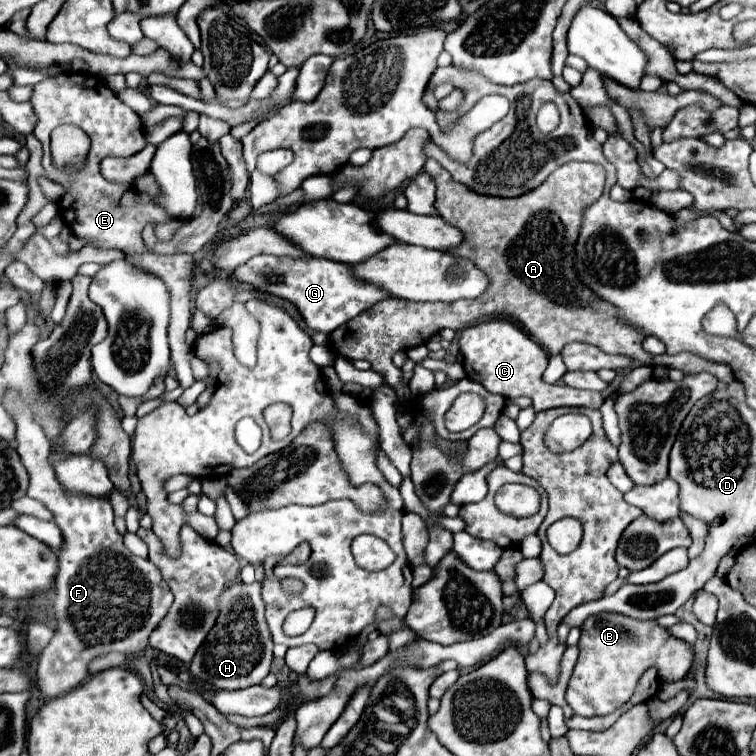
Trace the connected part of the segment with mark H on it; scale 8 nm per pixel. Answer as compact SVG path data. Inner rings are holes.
M235 582L219 596L219 618L189 666L197 680L209 682L217 690L241 690L259 684L269 674L273 640L265 622L261 586L261 582Z

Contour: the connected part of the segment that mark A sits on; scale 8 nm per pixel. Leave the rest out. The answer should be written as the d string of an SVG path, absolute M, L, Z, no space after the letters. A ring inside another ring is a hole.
M433 158L427 160L425 170L437 184L435 208L439 216L445 222L451 222L457 230L463 230L461 246L445 252L457 254L457 258L471 258L471 262L491 278L491 286L477 300L409 302L387 298L333 330L327 342L329 352L335 356L371 362L373 370L385 374L387 384L395 388L402 404L407 405L413 395L408 384L401 382L401 370L395 368L391 356L399 350L409 350L409 346L419 346L423 340L431 340L443 328L463 330L487 316L507 316L519 322L523 330L549 352L549 356L559 354L569 342L587 342L607 354L623 354L649 366L663 362L665 366L683 372L711 372L727 384L735 378L731 370L723 370L719 364L707 362L695 354L647 354L641 348L645 336L629 326L621 326L615 318L615 310L591 294L589 288L579 284L573 272L573 244L579 234L583 210L601 196L605 182L603 168L591 162L569 162L557 168L543 186L519 198L473 194L455 182Z

